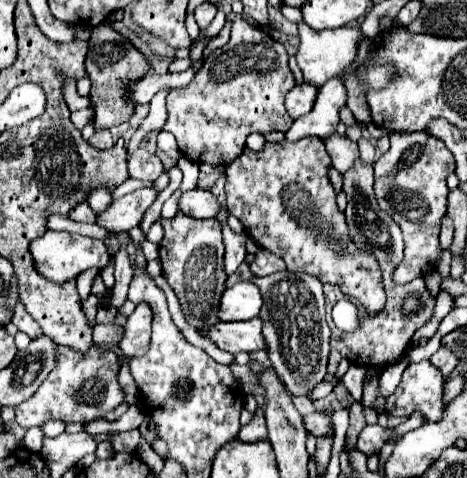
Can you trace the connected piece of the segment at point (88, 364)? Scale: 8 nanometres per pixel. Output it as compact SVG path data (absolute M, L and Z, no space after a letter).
M58 346L58 366L48 380L36 390L36 394L16 406L16 422L24 428L42 426L48 420L62 422L92 422L124 402L124 394L118 386L118 360L114 352L100 352L94 346L82 354L66 346Z

